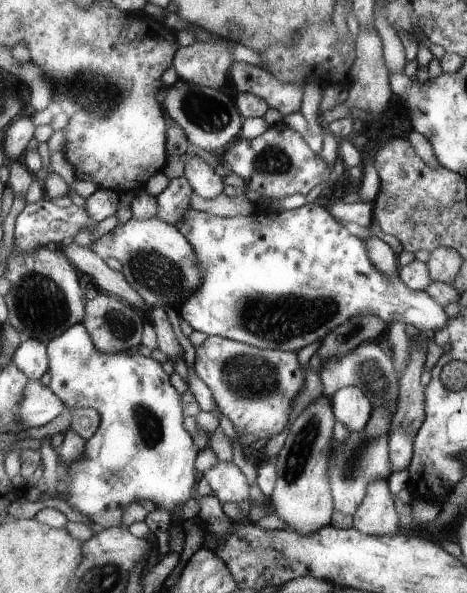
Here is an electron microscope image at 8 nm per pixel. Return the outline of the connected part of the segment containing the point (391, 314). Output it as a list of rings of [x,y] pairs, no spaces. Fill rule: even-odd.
[[[310,202],[300,207],[300,209],[284,212],[266,211],[264,207],[261,207],[250,215],[233,216],[231,218],[213,216],[207,212],[191,208],[188,209],[188,215],[184,217],[182,225],[177,228],[192,244],[194,255],[197,255],[198,263],[201,264],[202,271],[204,272],[204,278],[198,290],[194,291],[182,303],[177,313],[194,331],[199,331],[200,333],[204,333],[204,335],[220,336],[244,344],[250,344],[256,348],[299,351],[303,347],[306,347],[306,345],[314,343],[314,341],[323,340],[330,331],[336,330],[342,323],[346,323],[346,321],[350,321],[350,319],[354,319],[358,315],[366,315],[366,313],[378,315],[382,321],[386,321],[386,324],[394,323],[394,321],[402,321],[402,323],[414,325],[420,332],[431,334],[437,334],[438,331],[444,330],[446,323],[450,321],[442,305],[429,292],[414,291],[406,287],[405,283],[402,283],[399,275],[386,275],[386,273],[378,271],[378,268],[374,267],[372,260],[369,258],[368,245],[365,243],[365,240],[352,235],[348,229],[342,227],[320,203]]]

